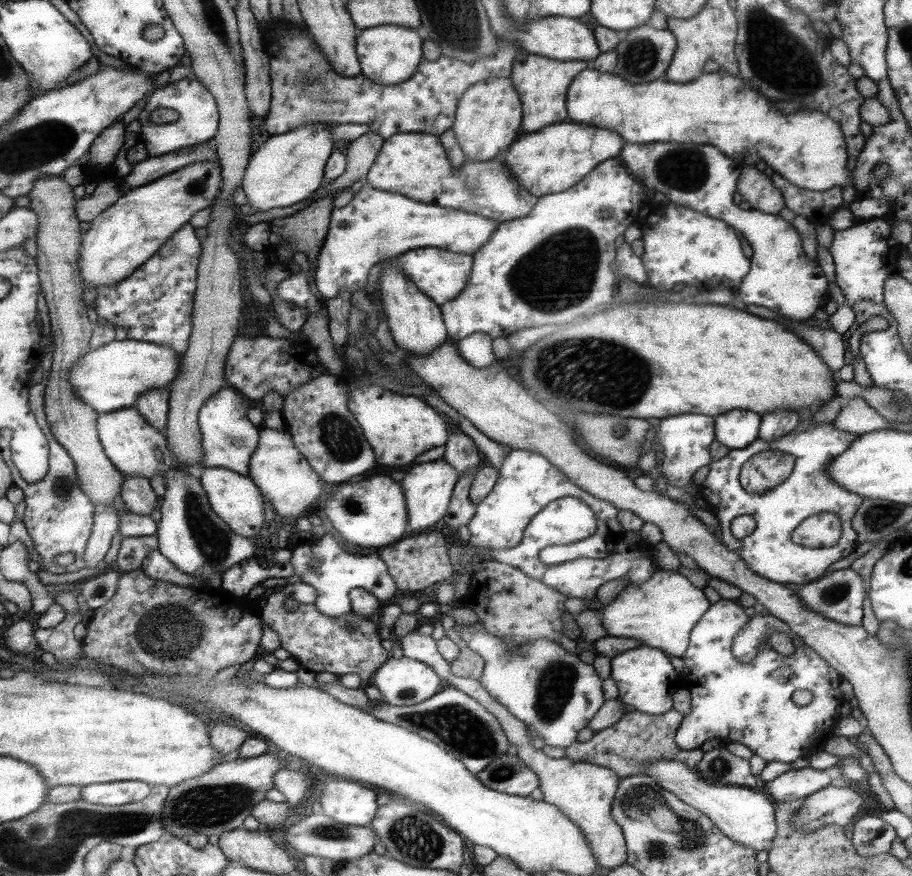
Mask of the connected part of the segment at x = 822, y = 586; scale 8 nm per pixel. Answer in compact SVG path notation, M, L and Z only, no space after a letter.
M849 567L838 569L821 578L815 579L801 588L795 590L800 600L803 600L804 606L817 615L823 615L825 619L837 624L847 626L858 626L862 622L861 602L863 602L863 583L861 577Z

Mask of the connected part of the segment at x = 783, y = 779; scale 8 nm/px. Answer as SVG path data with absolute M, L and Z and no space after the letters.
M809 766L797 770L790 769L766 782L767 794L776 803L794 802L825 788L829 785L829 781L829 776L826 773L813 770Z

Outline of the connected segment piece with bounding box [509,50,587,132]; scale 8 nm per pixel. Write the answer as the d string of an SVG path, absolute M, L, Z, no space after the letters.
M523 50L514 56L513 66L511 67L510 79L512 84L519 92L523 107L522 127L524 132L535 132L539 128L549 124L561 122L569 119L565 116L565 94L574 80L574 76L585 70L585 62L581 60L560 61L550 57L537 56L536 54L526 53Z

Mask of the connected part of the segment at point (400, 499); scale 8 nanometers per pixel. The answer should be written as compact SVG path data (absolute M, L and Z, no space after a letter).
M373 476L357 482L347 492L339 486L331 491L331 498L325 503L326 516L345 542L365 548L381 548L393 544L405 536L408 526L406 497L399 484L398 480L389 480L385 476Z

